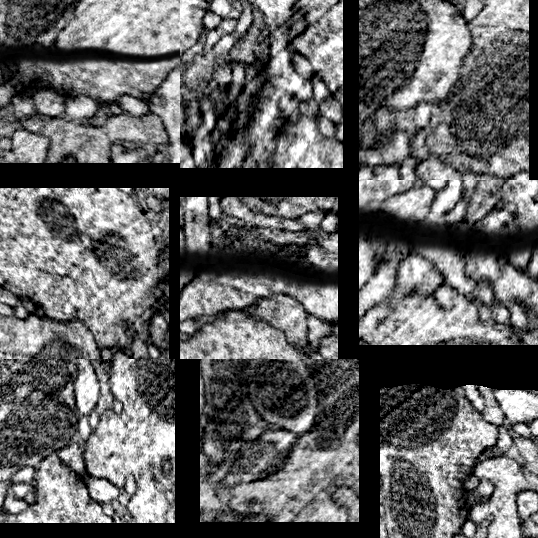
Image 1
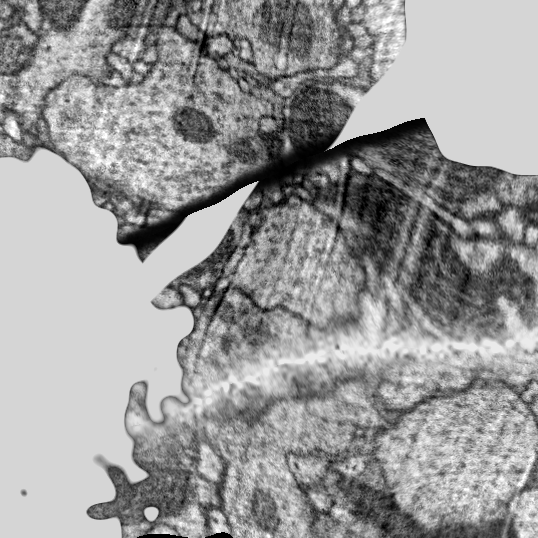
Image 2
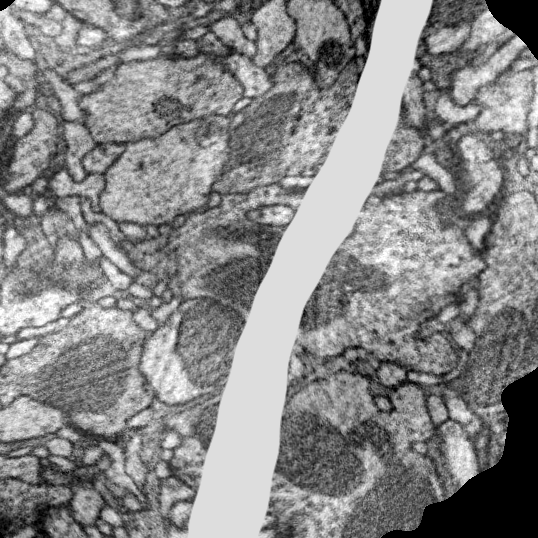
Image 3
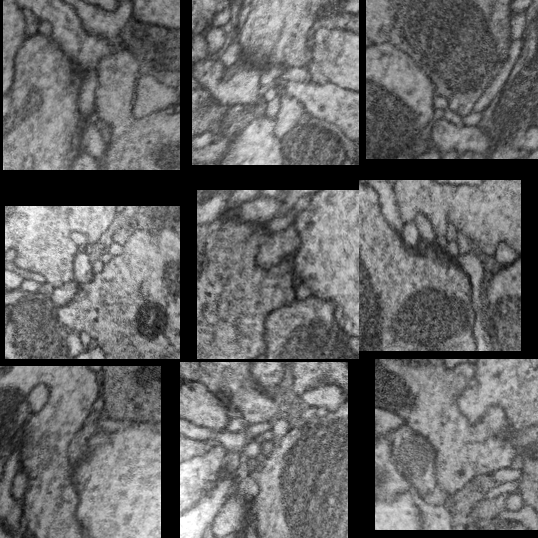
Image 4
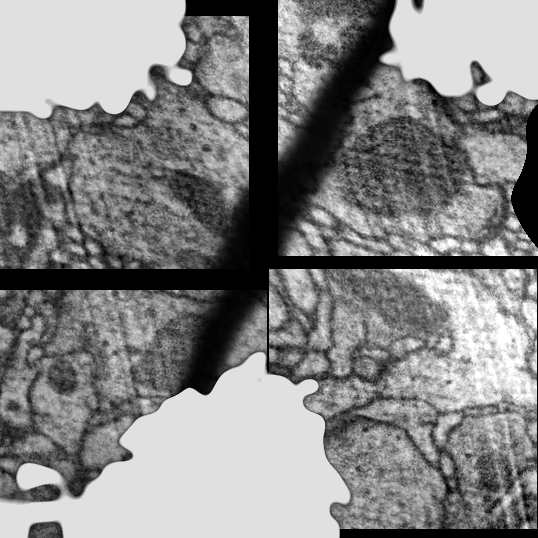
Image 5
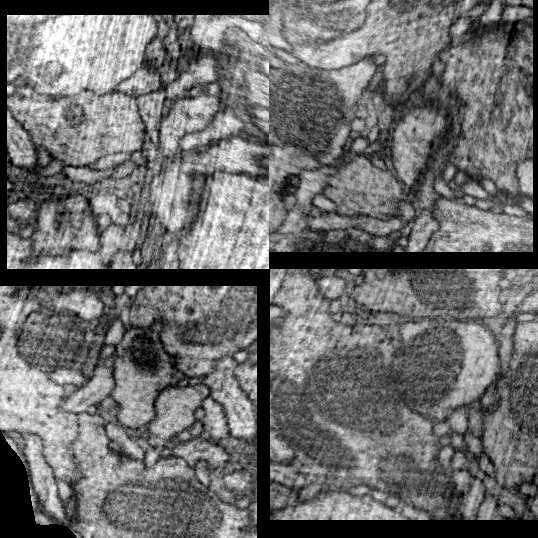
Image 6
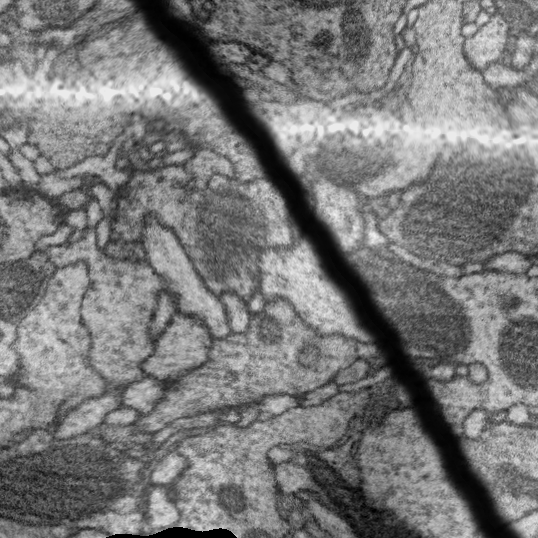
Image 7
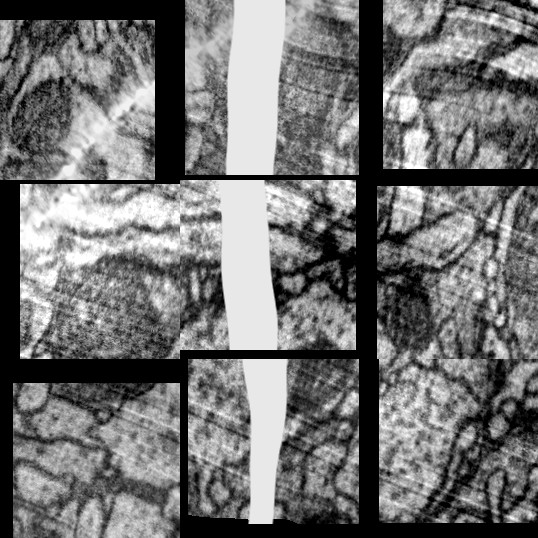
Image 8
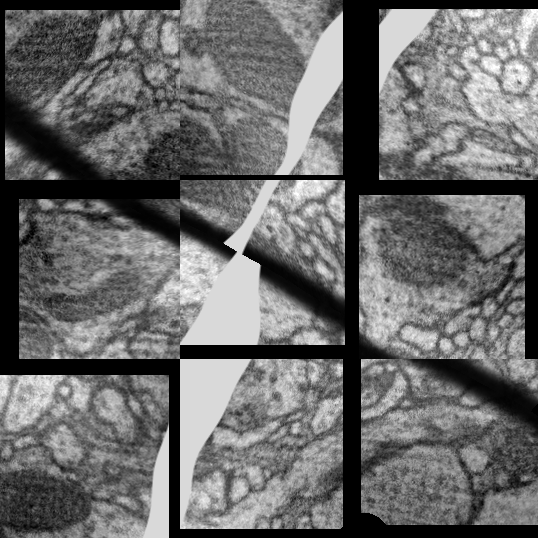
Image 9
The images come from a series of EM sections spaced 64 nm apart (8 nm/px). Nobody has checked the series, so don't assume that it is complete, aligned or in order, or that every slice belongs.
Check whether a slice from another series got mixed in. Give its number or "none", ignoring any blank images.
8

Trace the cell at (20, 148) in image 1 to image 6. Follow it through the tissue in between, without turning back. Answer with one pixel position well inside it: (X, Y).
(239, 483)

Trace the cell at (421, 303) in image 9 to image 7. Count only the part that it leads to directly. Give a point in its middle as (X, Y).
(486, 203)

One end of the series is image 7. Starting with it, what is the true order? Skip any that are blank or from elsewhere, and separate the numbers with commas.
7, 2, 4, 1, 5, 3, 6, 9

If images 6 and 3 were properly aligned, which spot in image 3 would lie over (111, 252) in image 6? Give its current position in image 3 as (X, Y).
(49, 3)

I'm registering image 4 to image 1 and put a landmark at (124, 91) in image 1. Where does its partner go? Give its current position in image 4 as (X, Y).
(78, 91)

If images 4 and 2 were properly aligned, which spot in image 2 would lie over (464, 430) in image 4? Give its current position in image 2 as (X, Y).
(45, 89)

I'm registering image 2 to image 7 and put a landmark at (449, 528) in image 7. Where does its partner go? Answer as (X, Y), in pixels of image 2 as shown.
(473, 495)

